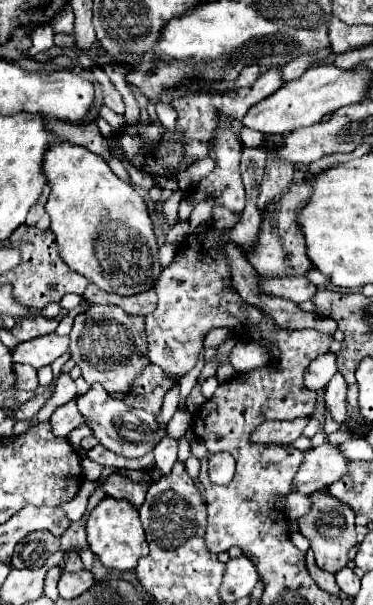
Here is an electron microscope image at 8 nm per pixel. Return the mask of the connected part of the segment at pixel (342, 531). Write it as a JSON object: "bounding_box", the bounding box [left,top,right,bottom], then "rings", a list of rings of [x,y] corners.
{"bounding_box":[299,489,357,573],"rings":[[[323,489],[319,493],[313,493],[311,499],[313,499],[311,511],[299,519],[301,533],[311,541],[317,567],[327,573],[337,573],[343,567],[347,567],[349,551],[357,545],[355,513],[351,513],[347,505],[339,505],[339,501],[331,501],[331,497],[323,497]]]}

